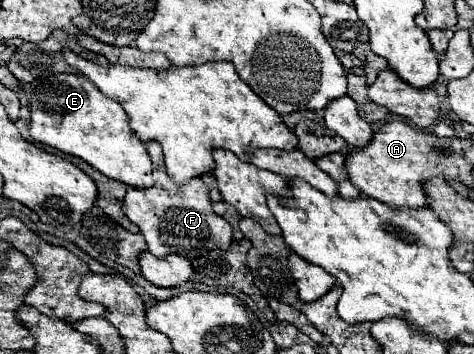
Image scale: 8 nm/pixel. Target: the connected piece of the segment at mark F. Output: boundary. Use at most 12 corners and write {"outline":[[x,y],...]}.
{"outline":[[199,177],[127,187],[123,213],[155,257],[233,241]]}

